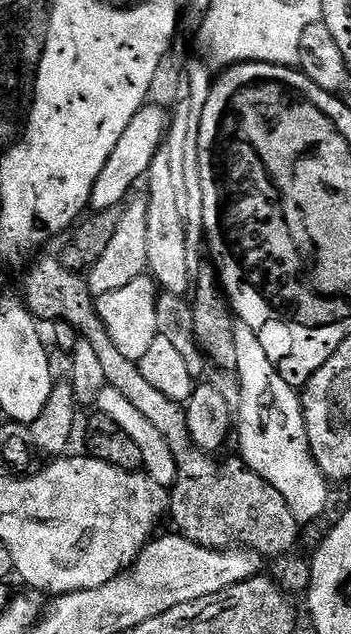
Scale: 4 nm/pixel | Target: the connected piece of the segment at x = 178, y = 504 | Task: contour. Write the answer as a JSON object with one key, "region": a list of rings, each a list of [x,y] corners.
{"region":[[[60,257],[36,258],[32,259],[33,267],[25,274],[23,301],[30,314],[41,324],[71,324],[83,341],[95,348],[107,385],[116,388],[143,415],[143,420],[151,420],[151,424],[159,428],[163,440],[167,440],[171,456],[175,456],[177,461],[177,477],[172,479],[168,491],[167,511],[168,517],[173,517],[177,525],[174,526],[176,533],[203,548],[254,550],[265,560],[282,557],[277,562],[275,573],[281,589],[293,596],[297,596],[300,590],[301,593],[308,591],[310,563],[289,554],[297,546],[299,523],[287,500],[263,476],[249,470],[240,457],[216,462],[213,459],[216,457],[200,450],[191,440],[185,406],[156,391],[143,377],[140,365],[127,360],[127,356],[111,344],[111,336],[107,336],[107,328],[97,314],[95,295],[89,291],[88,281],[80,273],[63,268]]]}

